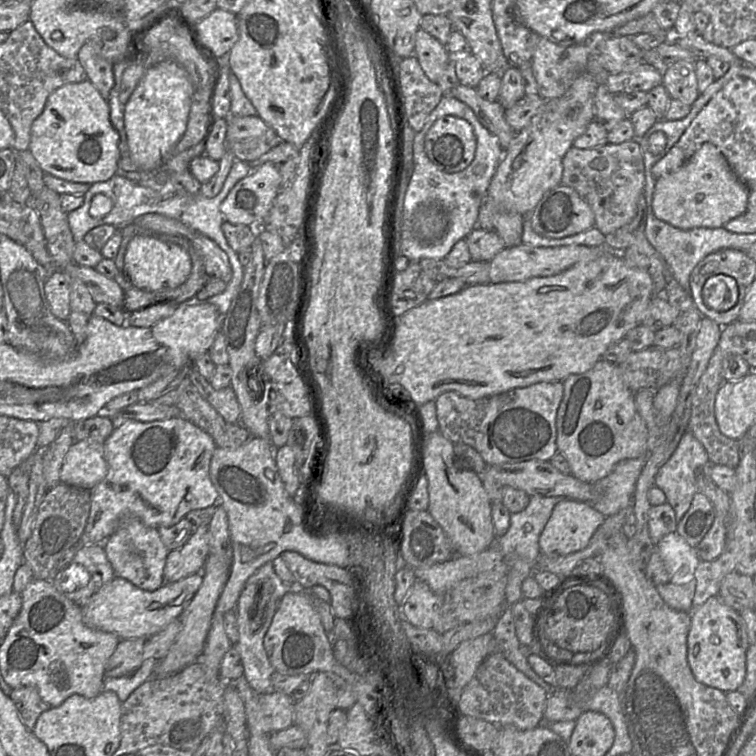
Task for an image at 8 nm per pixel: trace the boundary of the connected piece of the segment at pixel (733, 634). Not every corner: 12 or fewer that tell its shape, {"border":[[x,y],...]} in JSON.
{"border":[[719,595],[692,608],[687,659],[725,693],[746,675],[740,614]]}

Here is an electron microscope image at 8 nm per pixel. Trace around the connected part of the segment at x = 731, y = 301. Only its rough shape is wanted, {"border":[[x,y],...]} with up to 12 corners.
{"border":[[709,278],[702,288],[705,304],[726,311],[737,303],[736,281]]}

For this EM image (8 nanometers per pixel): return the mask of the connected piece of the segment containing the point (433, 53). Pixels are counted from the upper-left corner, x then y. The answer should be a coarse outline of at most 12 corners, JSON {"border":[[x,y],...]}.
{"border":[[419,28],[414,50],[438,84],[449,62],[445,45]]}

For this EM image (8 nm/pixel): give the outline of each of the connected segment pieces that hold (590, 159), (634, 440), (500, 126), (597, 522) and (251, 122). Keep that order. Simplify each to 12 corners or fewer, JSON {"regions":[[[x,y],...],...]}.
{"regions":[[[637,140],[564,155],[561,184],[607,236],[634,219],[645,187]],[[617,364],[571,374],[556,445],[594,483],[648,456],[647,428]],[[460,83],[451,95],[468,105],[479,122],[508,149],[516,132],[498,101]],[[588,502],[557,503],[539,538],[549,557],[584,549],[605,516]],[[257,116],[227,119],[235,158],[256,160],[281,142]]]}

